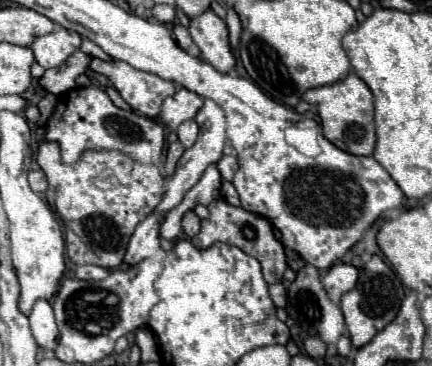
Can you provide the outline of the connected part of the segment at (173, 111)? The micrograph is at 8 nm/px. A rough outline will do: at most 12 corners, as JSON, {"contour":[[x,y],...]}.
{"contour":[[180,88],[164,100],[160,118],[176,130],[192,120],[204,100]]}

